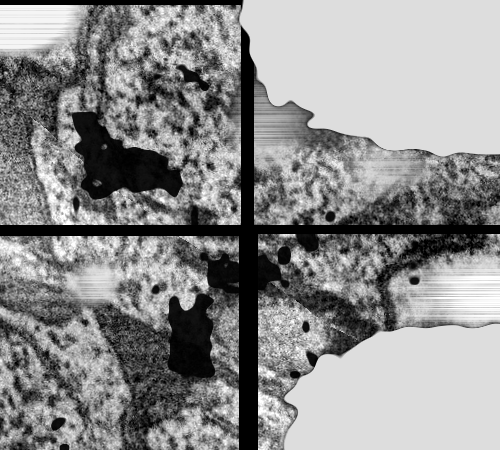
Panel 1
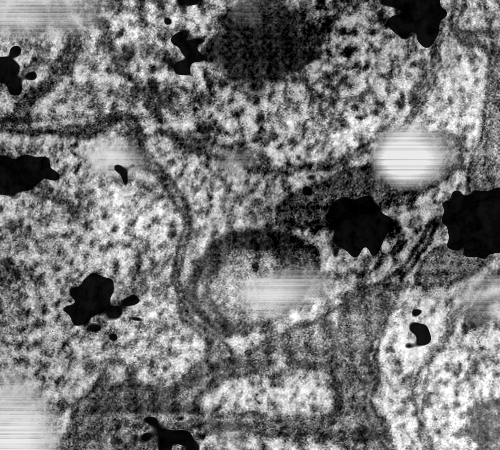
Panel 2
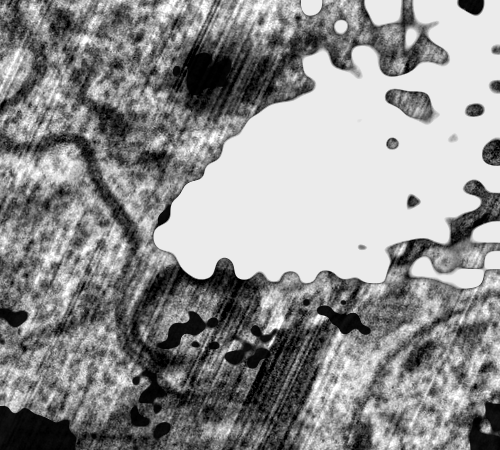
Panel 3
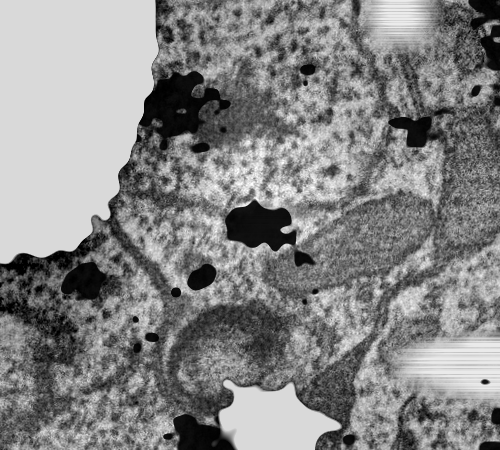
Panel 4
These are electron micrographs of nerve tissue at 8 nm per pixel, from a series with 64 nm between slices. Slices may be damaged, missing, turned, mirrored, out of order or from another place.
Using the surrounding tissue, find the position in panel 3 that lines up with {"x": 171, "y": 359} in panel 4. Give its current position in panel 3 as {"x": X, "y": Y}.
{"x": 137, "y": 313}

